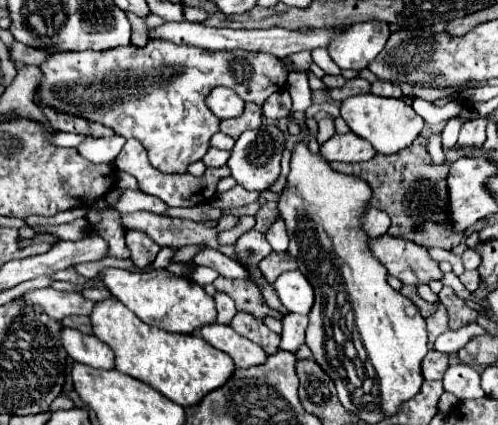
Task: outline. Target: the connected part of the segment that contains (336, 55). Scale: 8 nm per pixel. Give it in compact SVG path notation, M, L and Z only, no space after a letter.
M368 21L348 25L334 41L328 45L330 57L340 65L340 69L366 69L370 61L384 49L390 37L388 23Z

